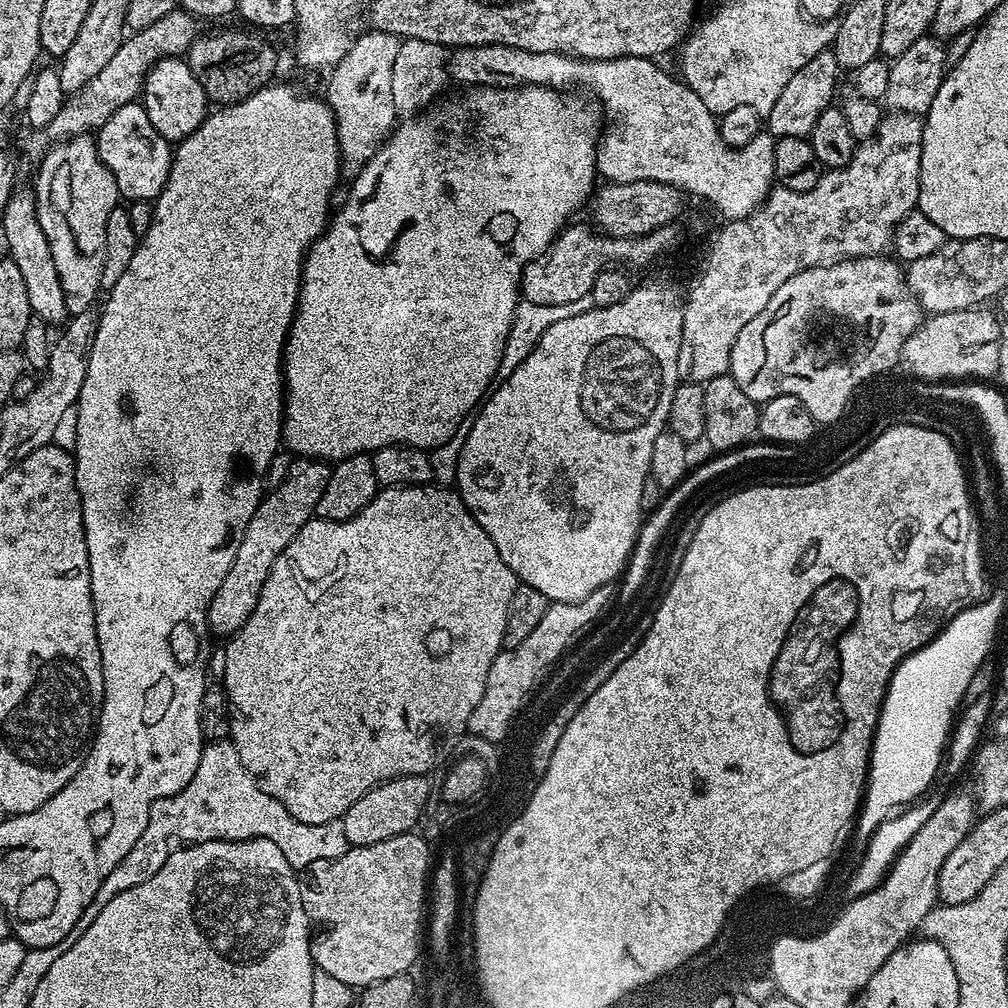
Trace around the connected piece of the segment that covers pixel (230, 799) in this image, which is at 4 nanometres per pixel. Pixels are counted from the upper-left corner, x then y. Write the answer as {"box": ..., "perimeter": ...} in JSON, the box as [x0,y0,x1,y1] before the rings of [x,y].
{"box":[68,739,350,940],"perimeter":[[[231,739],[217,740],[205,747],[198,770],[194,770],[194,778],[190,778],[182,791],[150,806],[150,818],[146,822],[146,830],[142,830],[142,838],[134,842],[134,850],[130,850],[130,854],[126,854],[126,858],[110,870],[106,882],[98,886],[98,894],[94,894],[86,910],[82,910],[82,918],[78,918],[74,930],[70,930],[68,940],[82,938],[90,922],[98,918],[102,906],[106,906],[110,898],[118,898],[122,890],[130,890],[130,886],[138,886],[146,882],[146,878],[154,878],[175,849],[207,840],[269,840],[280,847],[282,854],[286,854],[286,862],[297,870],[309,868],[319,860],[338,858],[350,847],[343,819],[321,824],[298,822],[298,818],[289,814],[282,802],[272,800],[270,794],[256,785],[242,766]]]}

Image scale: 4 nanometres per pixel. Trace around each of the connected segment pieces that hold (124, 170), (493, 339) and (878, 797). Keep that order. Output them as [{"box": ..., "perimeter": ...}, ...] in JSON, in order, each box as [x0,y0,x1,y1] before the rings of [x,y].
[{"box":[95,102,174,201],"perimeter":[[[133,102],[122,106],[122,110],[114,110],[114,114],[95,133],[96,149],[101,162],[114,174],[114,182],[118,186],[121,197],[125,201],[155,201],[166,186],[170,166],[174,155],[173,145],[146,118],[143,103]]]},{"box":[283,84,598,462],"perimeter":[[[525,84],[514,88],[503,86],[476,86],[465,91],[461,100],[453,104],[444,105],[444,102],[437,103],[427,110],[399,121],[391,129],[390,135],[381,144],[380,148],[368,162],[362,166],[360,173],[350,180],[352,189],[344,200],[340,209],[335,209],[330,223],[324,233],[312,243],[308,255],[304,258],[304,270],[300,273],[300,297],[296,303],[296,317],[288,331],[288,340],[284,343],[284,435],[283,443],[287,451],[300,458],[311,458],[325,462],[339,462],[361,454],[371,454],[378,451],[382,446],[394,446],[395,444],[409,444],[411,448],[422,448],[431,450],[441,448],[450,438],[454,438],[465,427],[466,421],[477,411],[478,405],[489,395],[490,389],[496,380],[496,371],[502,358],[502,350],[506,346],[506,338],[510,334],[512,319],[516,313],[516,306],[521,299],[520,275],[524,273],[525,266],[543,252],[547,252],[556,237],[564,231],[566,225],[573,219],[572,215],[580,207],[589,203],[594,189],[598,184],[598,173],[596,170],[596,149],[598,147],[598,132],[596,136],[596,116],[576,96],[567,96],[567,91],[557,90],[548,86],[534,86]]]},{"box":[862,596,1004,813],"perimeter":[[[992,596],[989,600],[983,600],[976,602],[981,604],[976,604],[973,608],[965,607],[926,647],[919,648],[907,656],[892,675],[888,684],[888,694],[884,697],[884,708],[880,711],[880,723],[876,726],[876,739],[872,742],[866,795],[862,800],[868,809],[891,813],[901,806],[911,805],[933,787],[932,779],[935,778],[936,772],[938,776],[941,771],[942,757],[950,739],[950,729],[966,694],[966,686],[970,686],[970,678],[974,678],[976,671],[989,659],[988,651],[992,648],[992,639],[996,636],[1000,615],[1004,612],[1002,597]]]}]

